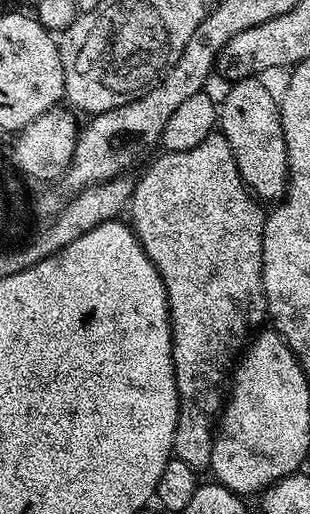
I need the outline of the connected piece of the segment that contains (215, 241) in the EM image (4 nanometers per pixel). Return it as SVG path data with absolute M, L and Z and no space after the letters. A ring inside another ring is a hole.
M213 133L206 136L196 148L186 149L184 152L165 150L161 154L145 169L144 176L140 180L138 178L135 180L130 204L130 215L132 211L130 226L132 232L136 234L136 240L142 245L146 257L150 257L150 261L158 269L158 273L166 285L168 319L172 322L174 377L176 378L176 388L180 394L180 400L178 401L178 421L174 429L172 453L175 458L186 461L186 465L197 469L203 469L203 467L204 469L208 469L212 466L214 428L217 426L218 416L222 411L222 396L225 394L226 384L230 379L230 372L233 370L238 356L245 350L250 336L261 326L259 323L262 321L265 322L266 312L268 310L266 297L262 289L262 233L264 232L265 212L263 210L260 211L261 204L242 181L242 177L238 173L238 165L234 161L234 153L230 149L230 145L224 140L223 135Z

